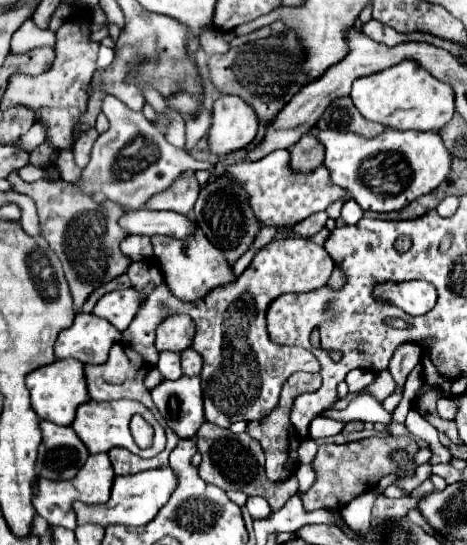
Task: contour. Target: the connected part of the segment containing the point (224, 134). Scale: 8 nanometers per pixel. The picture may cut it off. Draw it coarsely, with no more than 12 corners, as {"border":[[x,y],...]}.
{"border":[[239,96],[213,104],[207,148],[243,150],[257,136],[257,116]]}

